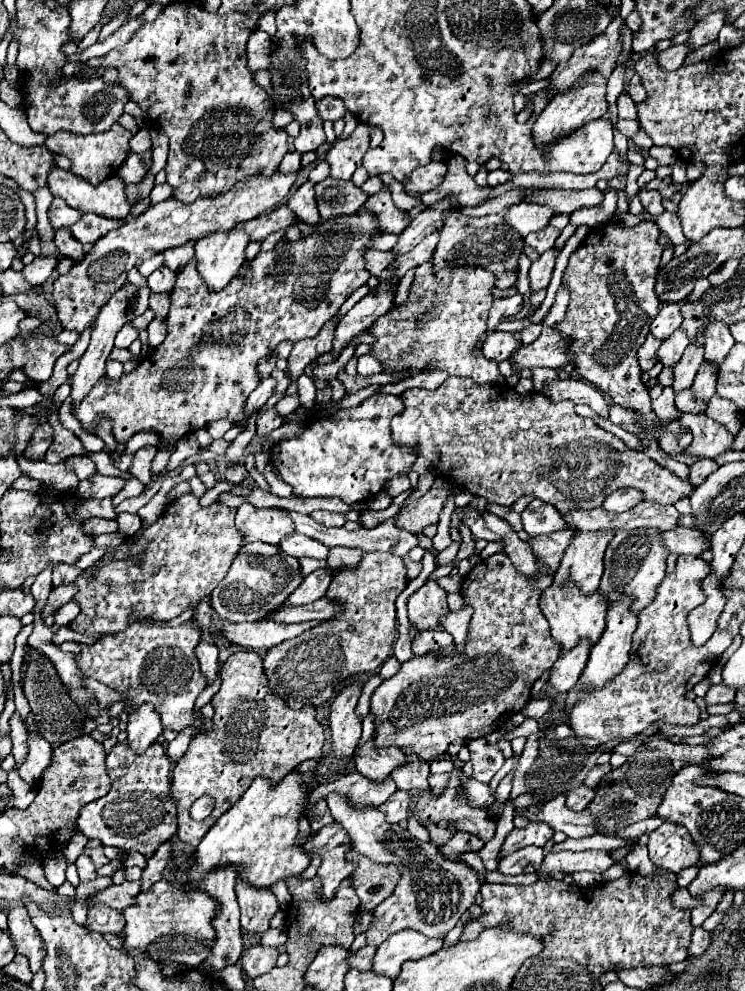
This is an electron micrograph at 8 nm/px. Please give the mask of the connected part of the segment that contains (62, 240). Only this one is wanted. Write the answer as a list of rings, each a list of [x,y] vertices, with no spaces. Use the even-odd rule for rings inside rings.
[[[66,227],[60,229],[60,231],[56,231],[54,243],[56,243],[58,251],[60,251],[64,257],[72,259],[74,263],[80,263],[80,261],[84,259],[84,255],[86,255],[84,249],[82,249],[82,243],[76,243],[76,239],[72,239],[72,235],[68,235],[68,229],[66,229]]]

